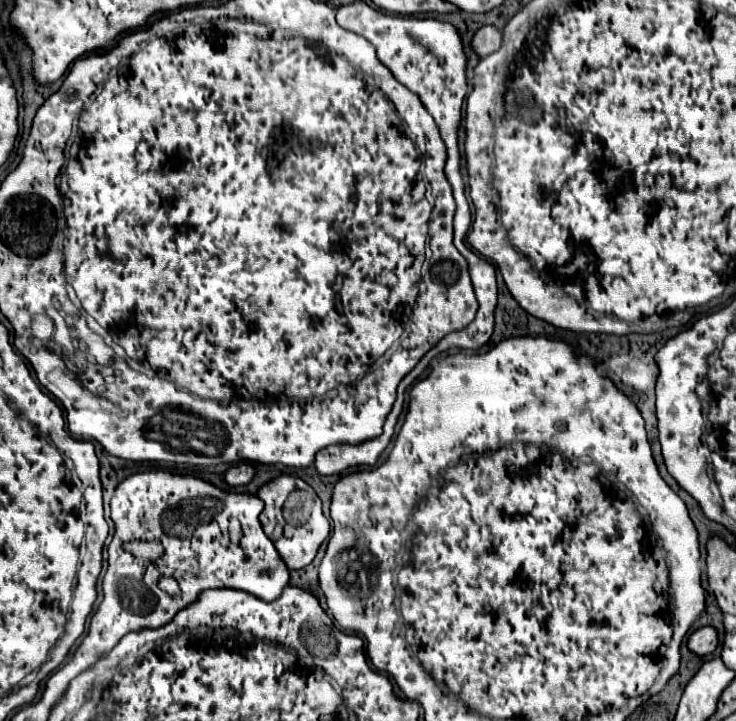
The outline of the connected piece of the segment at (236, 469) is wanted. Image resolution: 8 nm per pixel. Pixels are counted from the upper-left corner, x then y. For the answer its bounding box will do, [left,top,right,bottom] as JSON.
[224,461,256,487]

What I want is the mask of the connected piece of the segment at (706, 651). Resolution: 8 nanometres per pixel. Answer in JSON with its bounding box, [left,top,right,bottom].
[688,627,718,655]

